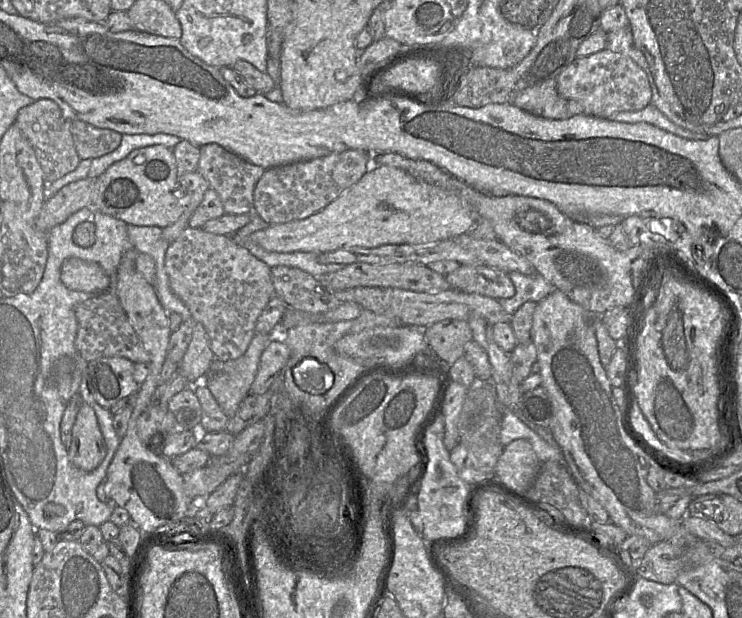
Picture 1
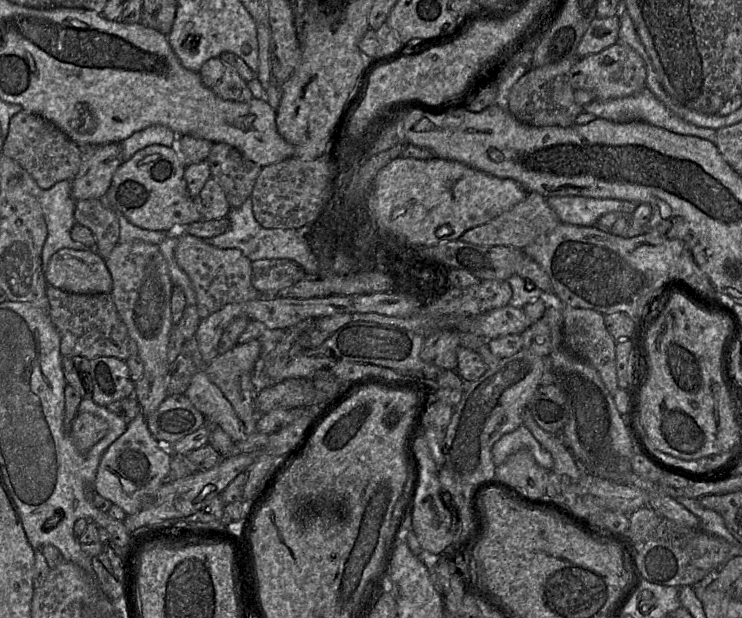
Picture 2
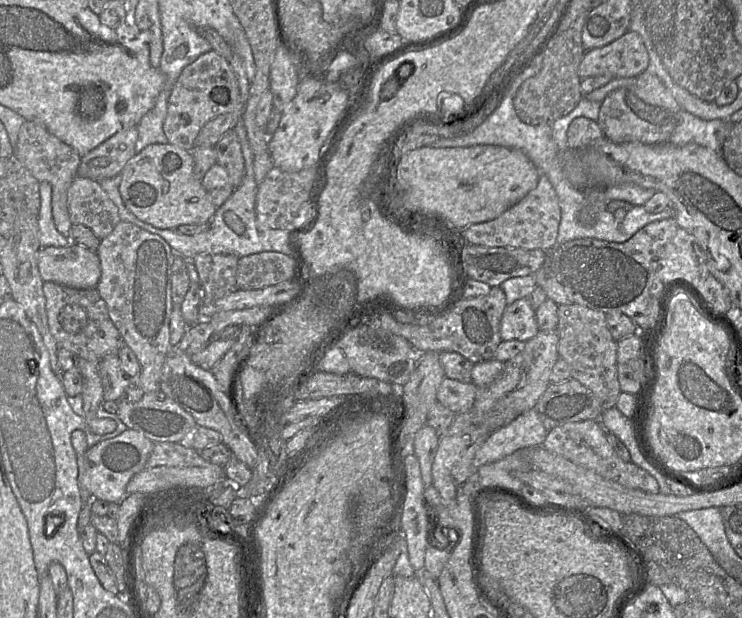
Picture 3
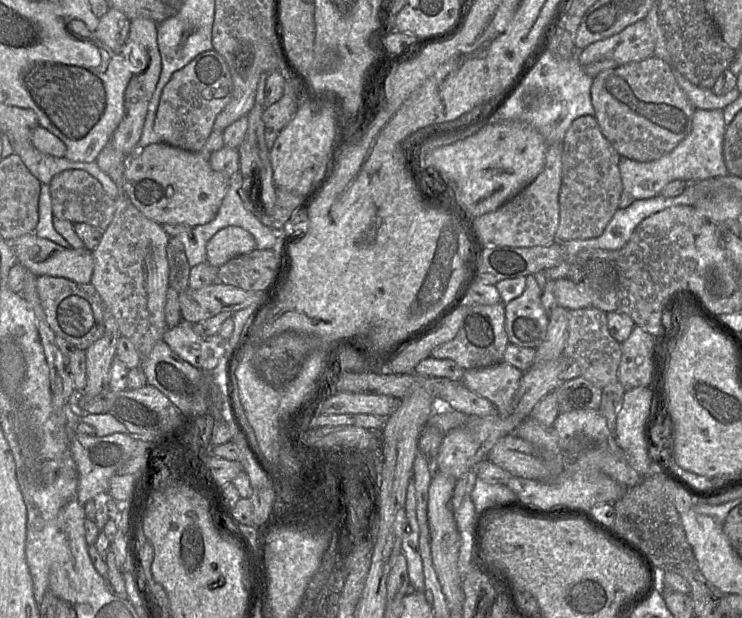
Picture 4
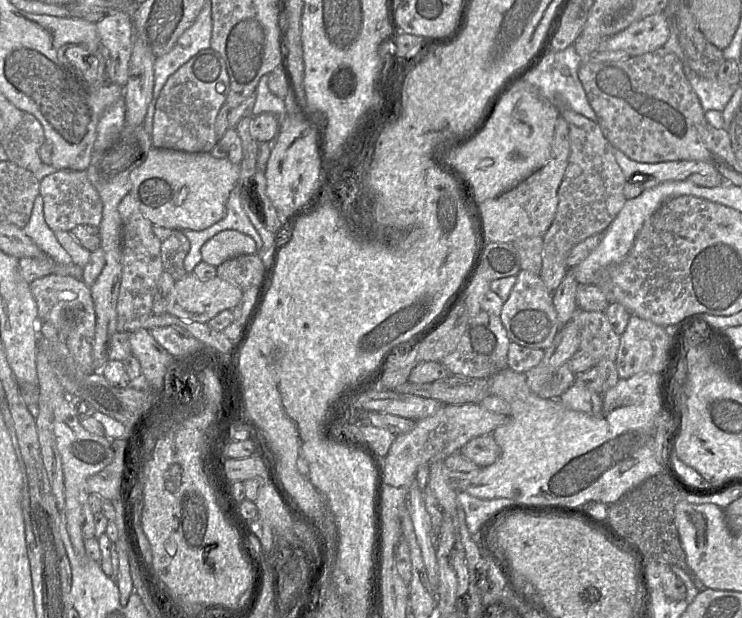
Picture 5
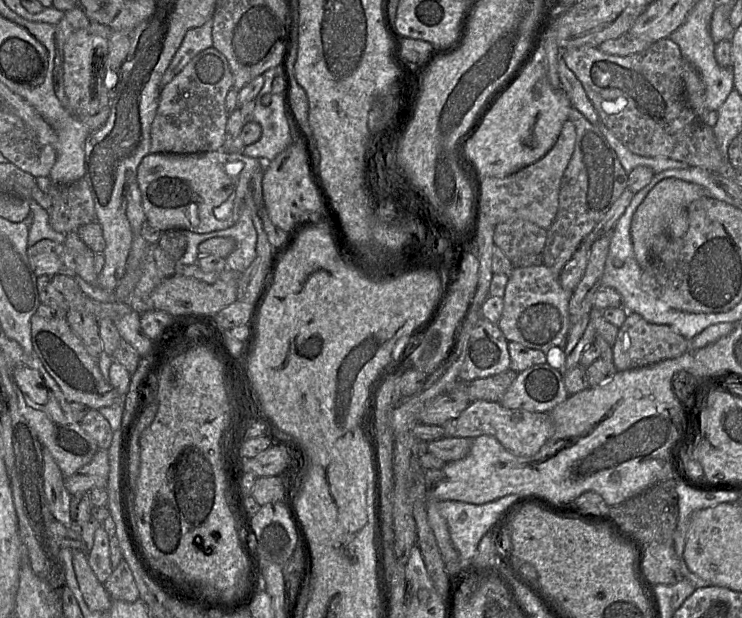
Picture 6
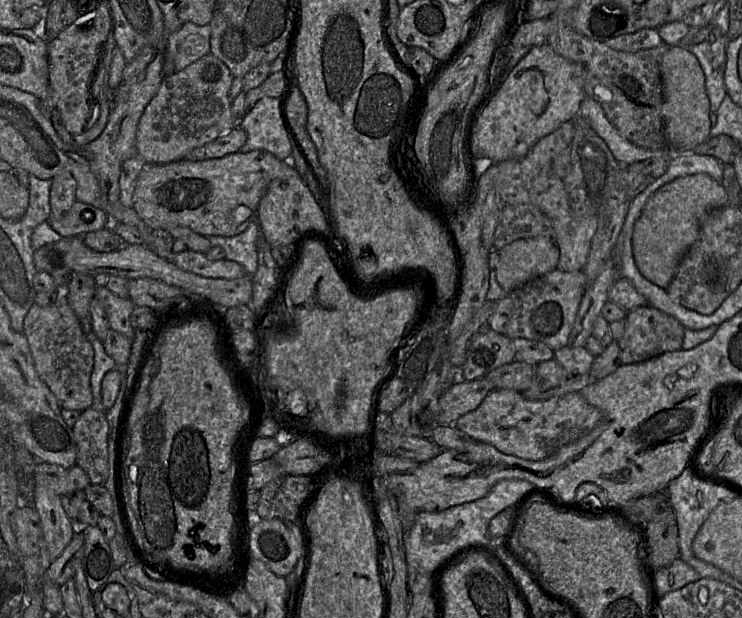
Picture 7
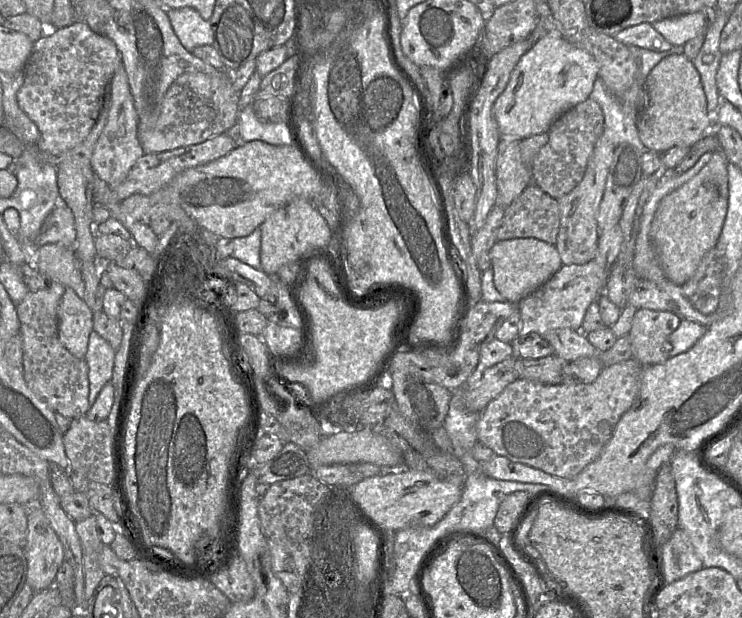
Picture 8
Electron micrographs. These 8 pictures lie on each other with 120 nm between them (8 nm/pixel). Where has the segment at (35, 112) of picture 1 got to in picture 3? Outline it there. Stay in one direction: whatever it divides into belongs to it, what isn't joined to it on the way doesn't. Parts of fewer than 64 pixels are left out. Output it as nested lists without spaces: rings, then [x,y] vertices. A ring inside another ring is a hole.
[[[24,121],[20,128],[17,145],[13,156],[39,181],[52,186],[52,216],[57,230],[72,241],[68,211],[68,189],[78,177],[77,171],[81,156],[69,145],[52,135],[42,124],[35,121]]]

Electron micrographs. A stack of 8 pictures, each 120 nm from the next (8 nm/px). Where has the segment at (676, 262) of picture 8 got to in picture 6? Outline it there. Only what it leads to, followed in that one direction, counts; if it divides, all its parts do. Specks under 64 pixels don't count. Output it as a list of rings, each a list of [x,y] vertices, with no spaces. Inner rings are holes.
[[[666,179],[654,187],[635,212],[631,223],[631,240],[638,264],[647,267],[654,246],[672,237],[675,218],[695,200],[709,197],[708,191],[695,183],[679,179]]]

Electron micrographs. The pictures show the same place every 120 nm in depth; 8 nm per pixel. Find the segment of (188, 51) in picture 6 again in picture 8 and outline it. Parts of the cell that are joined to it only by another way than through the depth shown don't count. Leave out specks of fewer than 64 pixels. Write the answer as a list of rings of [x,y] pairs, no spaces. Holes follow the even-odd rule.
[[[193,8],[166,9],[172,29],[183,47],[194,48],[212,45],[214,34],[209,21],[204,20]]]

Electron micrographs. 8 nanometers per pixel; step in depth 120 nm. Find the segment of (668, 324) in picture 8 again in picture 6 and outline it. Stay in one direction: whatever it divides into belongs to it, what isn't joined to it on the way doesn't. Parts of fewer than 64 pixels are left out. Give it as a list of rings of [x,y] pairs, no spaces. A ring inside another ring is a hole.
[[[628,312],[613,346],[613,363],[617,371],[631,370],[677,358],[689,349],[689,341],[670,326],[653,324],[635,312]]]

